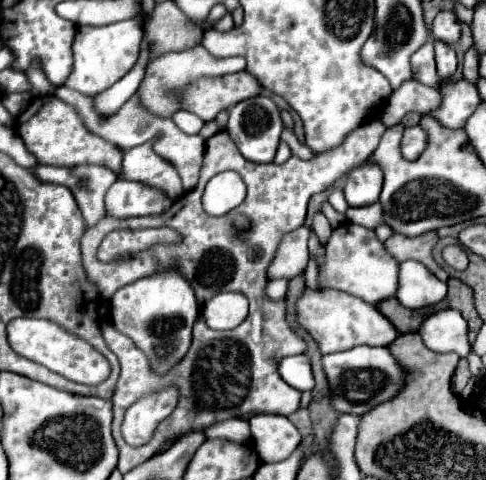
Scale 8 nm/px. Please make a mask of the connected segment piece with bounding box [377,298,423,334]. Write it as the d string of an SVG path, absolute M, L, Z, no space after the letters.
M387 298L387 300L379 302L377 308L379 308L379 312L383 316L387 316L395 324L395 328L401 334L417 332L419 326L421 326L421 322L423 322L423 318L421 318L421 314L417 314L417 310L409 310L405 306L401 306L397 298Z

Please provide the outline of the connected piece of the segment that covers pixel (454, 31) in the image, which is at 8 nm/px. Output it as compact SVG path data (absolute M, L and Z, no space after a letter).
M441 10L433 20L431 32L433 32L433 36L437 40L447 42L447 44L455 44L459 40L459 36L461 36L461 26L459 26L459 20L457 20L455 12Z

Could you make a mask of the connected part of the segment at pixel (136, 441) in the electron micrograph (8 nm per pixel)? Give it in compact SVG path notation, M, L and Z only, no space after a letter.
M165 386L153 394L139 398L133 406L127 408L123 418L121 434L125 442L131 446L145 444L151 438L157 424L173 412L177 402L179 402L177 386Z

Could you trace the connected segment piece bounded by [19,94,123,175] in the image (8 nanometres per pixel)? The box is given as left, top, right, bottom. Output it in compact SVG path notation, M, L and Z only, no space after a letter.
M53 94L31 100L27 110L19 116L19 136L23 138L27 150L37 158L39 164L65 166L65 168L81 164L97 164L109 168L116 175L120 173L123 151L115 144L103 140L101 136L87 132L77 110Z

